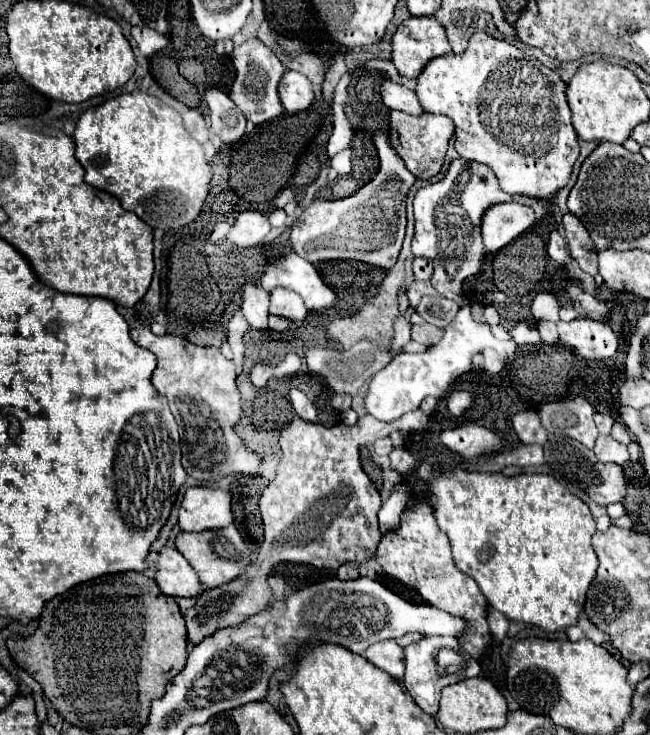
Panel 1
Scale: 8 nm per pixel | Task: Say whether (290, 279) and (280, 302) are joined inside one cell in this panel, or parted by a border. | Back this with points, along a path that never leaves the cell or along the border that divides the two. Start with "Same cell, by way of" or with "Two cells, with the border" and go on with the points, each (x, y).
Two cells, with the border (270, 292), (277, 287), (296, 291), (302, 297), (310, 313)

